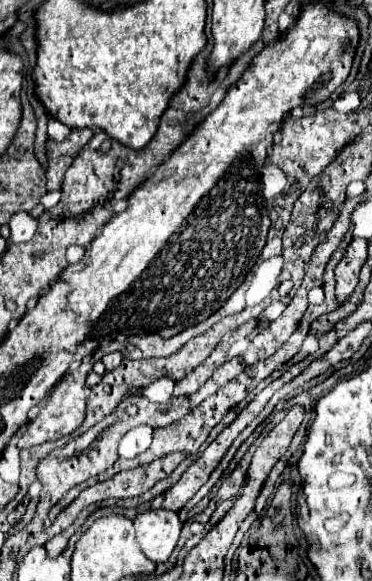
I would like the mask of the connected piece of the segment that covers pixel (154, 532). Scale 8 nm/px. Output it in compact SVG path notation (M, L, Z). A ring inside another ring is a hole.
M147 510L135 516L135 540L141 552L155 564L167 562L183 528L173 510Z

